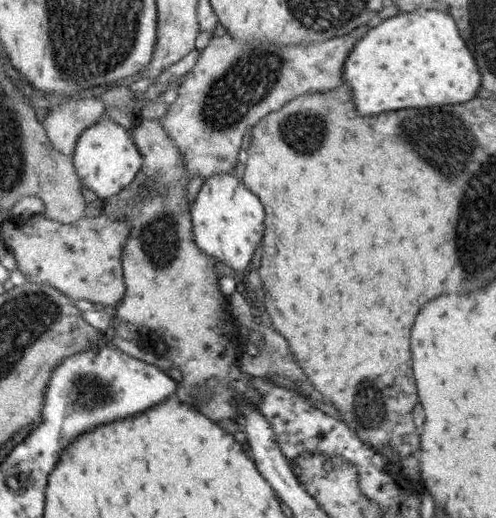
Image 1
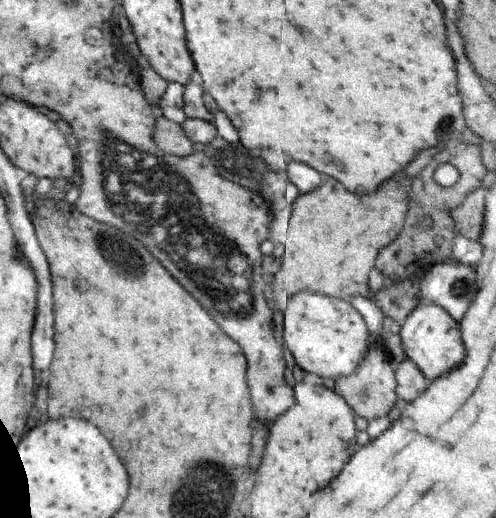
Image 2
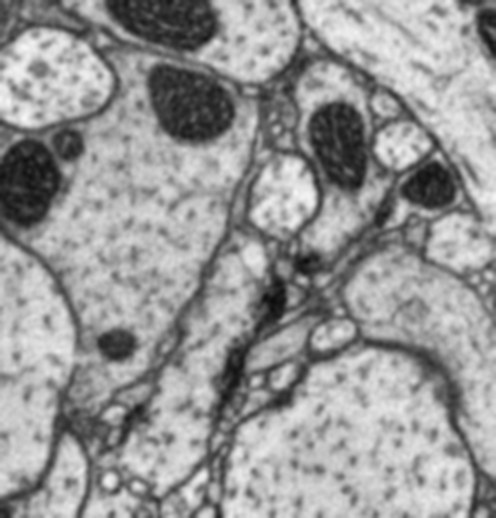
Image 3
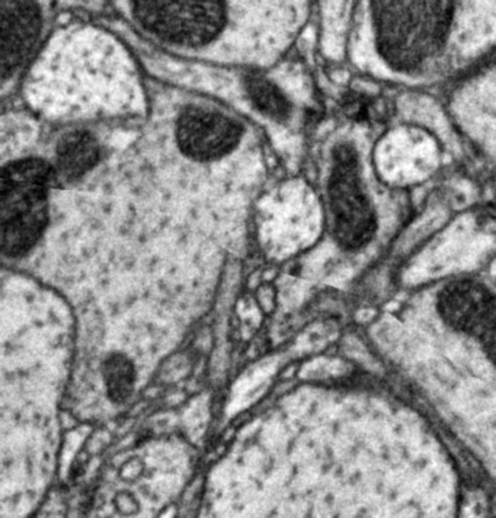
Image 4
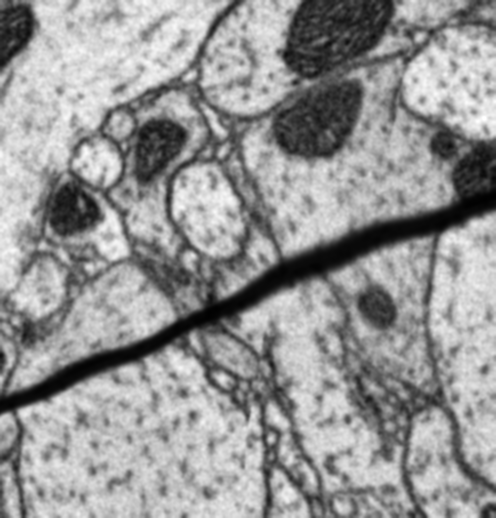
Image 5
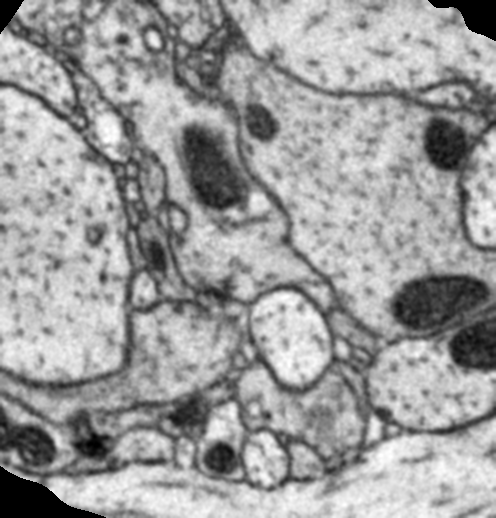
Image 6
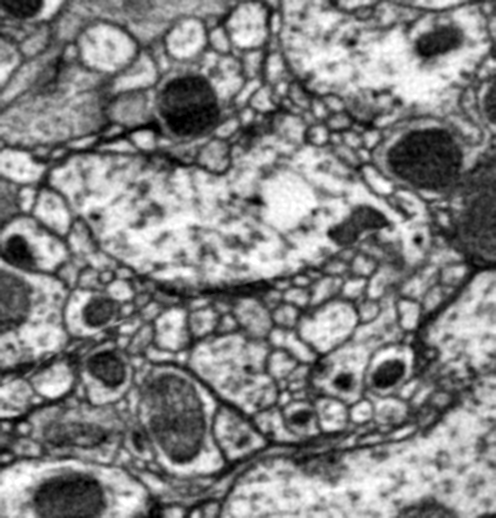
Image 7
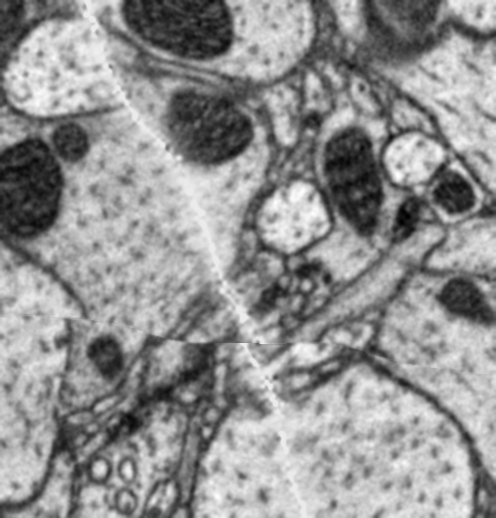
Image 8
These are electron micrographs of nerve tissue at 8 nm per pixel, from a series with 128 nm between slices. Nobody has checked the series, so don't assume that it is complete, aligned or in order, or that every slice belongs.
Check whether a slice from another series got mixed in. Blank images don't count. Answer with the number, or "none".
7

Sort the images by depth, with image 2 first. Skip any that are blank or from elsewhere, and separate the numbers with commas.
2, 6, 5, 3, 8, 4, 1

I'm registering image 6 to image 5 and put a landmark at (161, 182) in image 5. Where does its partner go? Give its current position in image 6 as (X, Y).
(282, 383)

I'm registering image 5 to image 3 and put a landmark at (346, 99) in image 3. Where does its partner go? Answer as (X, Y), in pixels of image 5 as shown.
(152, 120)

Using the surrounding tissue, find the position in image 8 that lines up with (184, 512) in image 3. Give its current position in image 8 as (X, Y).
(165, 501)

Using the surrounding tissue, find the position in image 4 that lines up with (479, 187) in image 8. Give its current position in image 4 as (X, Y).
(472, 183)

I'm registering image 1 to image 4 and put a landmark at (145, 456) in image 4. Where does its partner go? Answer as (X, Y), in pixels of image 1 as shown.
(341, 457)

